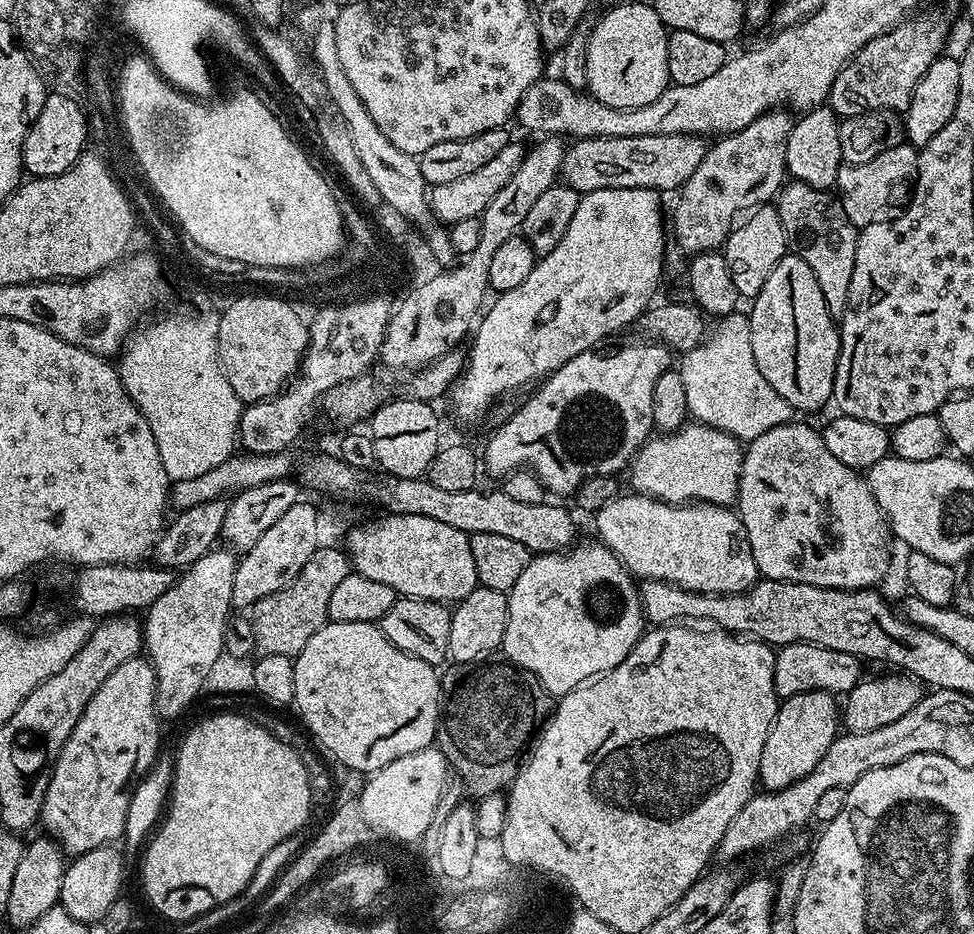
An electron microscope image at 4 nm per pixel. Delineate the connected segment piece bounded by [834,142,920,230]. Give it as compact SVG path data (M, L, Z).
M905 142L894 146L890 150L882 150L878 158L870 158L870 162L861 164L841 163L834 185L835 195L840 201L842 210L846 210L846 218L857 229L881 219L884 207L892 196L892 191L903 180L911 181L916 174L916 167L920 161L920 154L911 144Z

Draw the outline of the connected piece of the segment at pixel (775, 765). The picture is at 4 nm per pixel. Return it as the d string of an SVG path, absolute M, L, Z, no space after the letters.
M814 690L787 697L777 707L776 717L770 726L766 746L762 746L759 783L769 792L777 792L810 774L814 766L836 741L842 724L842 712L837 697L831 692Z

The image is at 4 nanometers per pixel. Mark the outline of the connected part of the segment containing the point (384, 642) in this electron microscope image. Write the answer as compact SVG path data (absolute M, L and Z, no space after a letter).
M329 622L316 631L314 638L310 638L294 658L294 708L304 719L303 727L325 753L328 751L338 763L356 772L371 774L382 766L390 766L394 758L414 754L437 739L440 676L437 669L422 662L422 658L398 650L398 646L382 634L379 623Z

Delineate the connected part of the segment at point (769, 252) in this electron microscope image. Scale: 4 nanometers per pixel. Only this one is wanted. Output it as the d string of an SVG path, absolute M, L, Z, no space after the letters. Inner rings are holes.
M774 206L757 207L751 215L741 219L725 238L722 251L726 258L726 266L730 266L730 278L734 281L738 294L741 298L755 298L762 290L762 286L766 286L766 278L770 278L770 270L774 270L774 266L778 266L778 262L782 262L782 258L790 252L786 230L782 230L782 218L778 210Z

